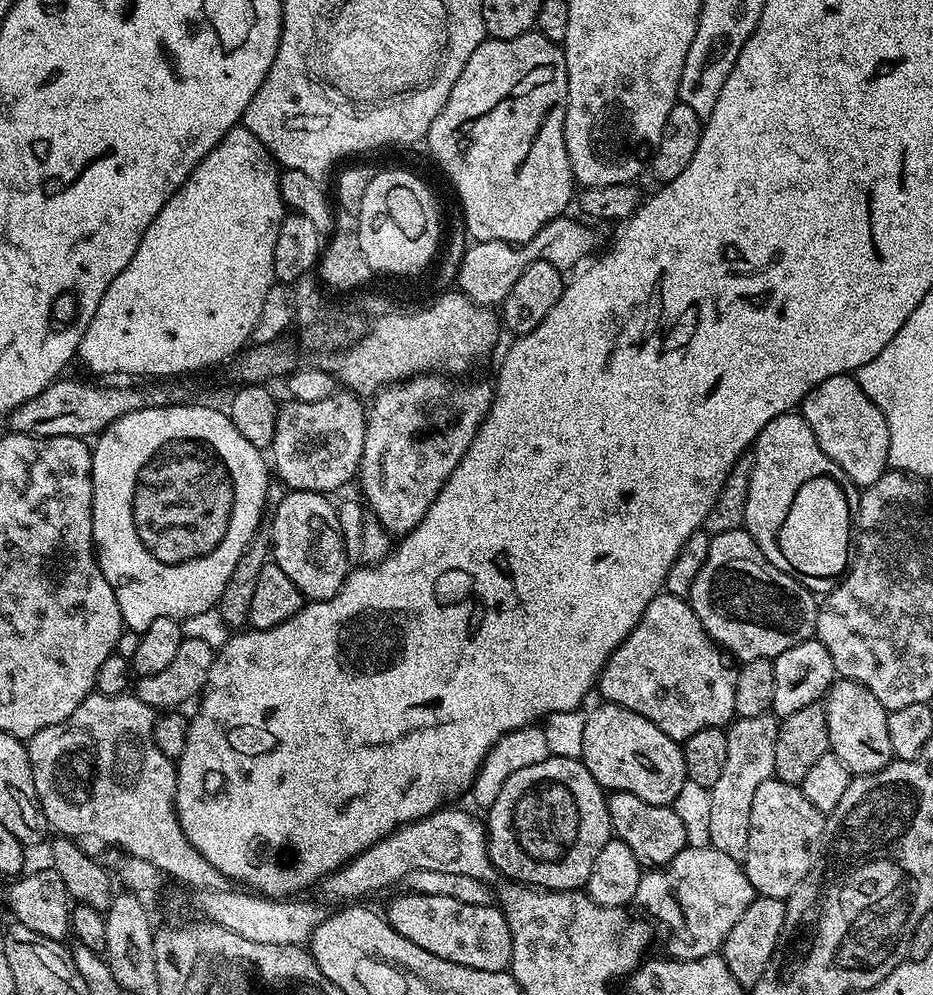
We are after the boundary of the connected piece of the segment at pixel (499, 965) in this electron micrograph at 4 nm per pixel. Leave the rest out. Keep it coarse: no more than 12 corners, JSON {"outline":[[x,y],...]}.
{"outline":[[405,891],[387,922],[474,970],[511,965],[499,907]]}

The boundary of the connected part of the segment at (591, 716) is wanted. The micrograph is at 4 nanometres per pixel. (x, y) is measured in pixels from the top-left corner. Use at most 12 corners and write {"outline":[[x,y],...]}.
{"outline":[[617,704],[587,713],[580,755],[605,790],[673,804],[683,747]]}

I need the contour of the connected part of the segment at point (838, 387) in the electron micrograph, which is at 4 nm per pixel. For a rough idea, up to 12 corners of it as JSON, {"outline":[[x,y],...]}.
{"outline":[[855,375],[818,382],[802,415],[856,484],[889,471],[890,430]]}

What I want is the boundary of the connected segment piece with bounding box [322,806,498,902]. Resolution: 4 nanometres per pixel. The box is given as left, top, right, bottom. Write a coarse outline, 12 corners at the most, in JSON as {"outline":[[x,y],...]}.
{"outline":[[445,806],[322,881],[356,902],[414,870],[497,879],[485,821]]}

